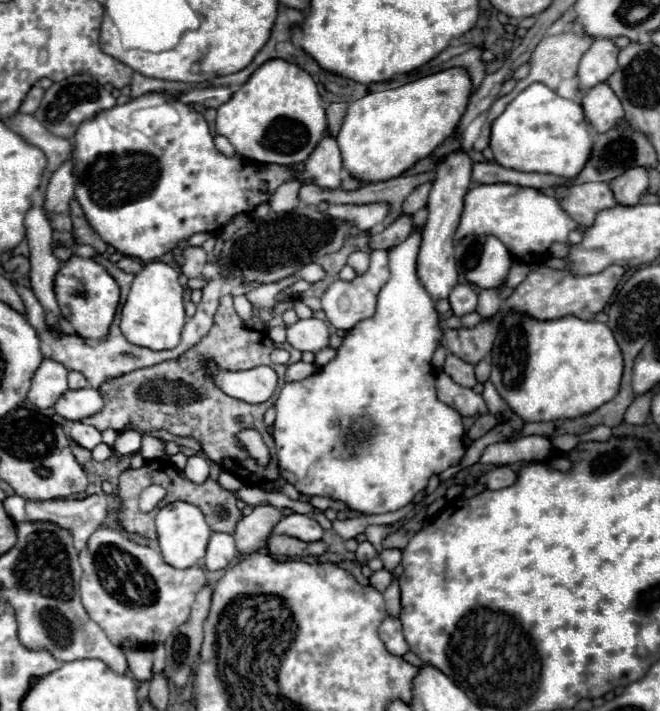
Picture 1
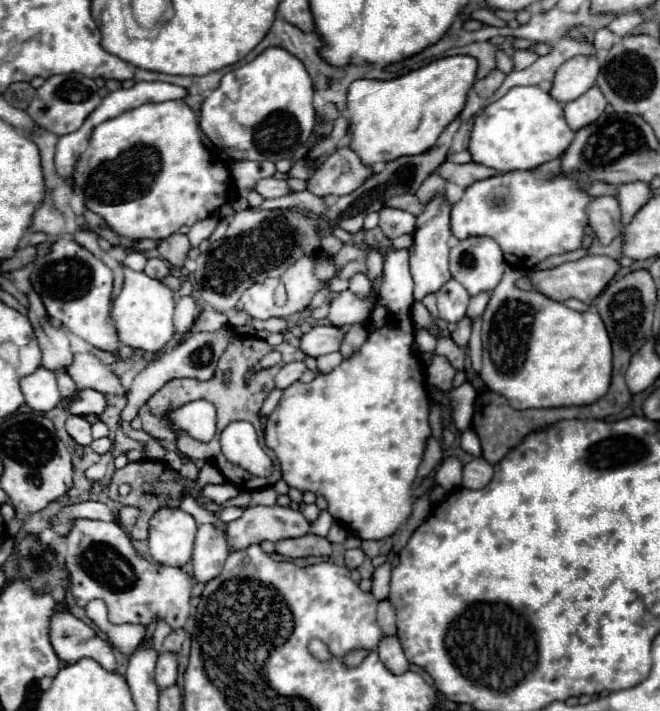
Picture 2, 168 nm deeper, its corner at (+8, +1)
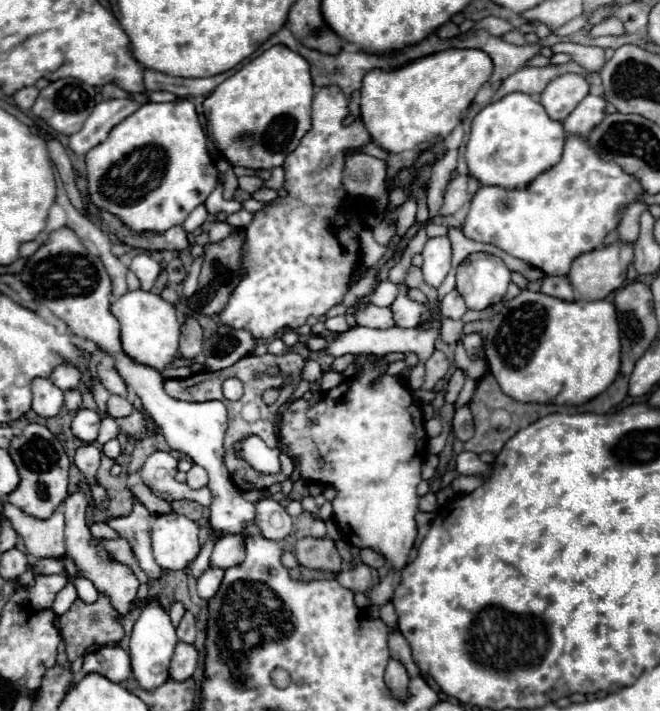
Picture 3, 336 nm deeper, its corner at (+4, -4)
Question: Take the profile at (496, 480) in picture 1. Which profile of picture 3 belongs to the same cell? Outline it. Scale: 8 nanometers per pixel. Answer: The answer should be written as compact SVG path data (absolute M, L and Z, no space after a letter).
M461 452L457 456L457 472L463 476L475 476L475 474L489 474L489 466L485 462L479 460L479 456L475 456L473 452Z

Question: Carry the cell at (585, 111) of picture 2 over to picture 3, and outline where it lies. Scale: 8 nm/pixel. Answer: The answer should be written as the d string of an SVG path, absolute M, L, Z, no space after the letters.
M585 96L579 106L563 120L563 128L567 134L589 136L589 132L605 118L607 100L603 96Z

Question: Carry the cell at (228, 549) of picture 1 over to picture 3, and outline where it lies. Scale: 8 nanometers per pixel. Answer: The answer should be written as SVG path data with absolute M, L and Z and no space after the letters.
M207 568L207 572L197 580L197 594L203 600L211 600L217 594L217 590L219 590L221 580L223 580L223 570Z

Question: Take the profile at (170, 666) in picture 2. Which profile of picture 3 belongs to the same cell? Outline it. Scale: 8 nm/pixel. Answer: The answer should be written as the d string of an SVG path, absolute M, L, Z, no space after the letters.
M179 642L175 646L175 654L171 660L171 668L169 668L169 676L175 680L187 680L189 676L193 676L195 668L197 668L197 660L199 660L199 652L193 644L185 644Z

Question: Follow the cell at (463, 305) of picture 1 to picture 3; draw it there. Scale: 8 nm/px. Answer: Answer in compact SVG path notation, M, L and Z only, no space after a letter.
M451 290L451 292L441 300L441 316L443 316L443 318L459 320L465 312L467 312L465 300L459 296L457 290Z

